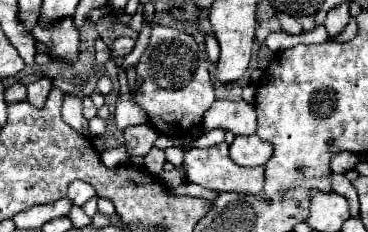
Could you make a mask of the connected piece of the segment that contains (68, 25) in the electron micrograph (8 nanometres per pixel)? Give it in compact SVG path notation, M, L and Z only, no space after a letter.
M57 19L51 25L33 27L33 37L45 45L49 45L51 55L65 61L75 61L79 53L79 31L73 19Z

